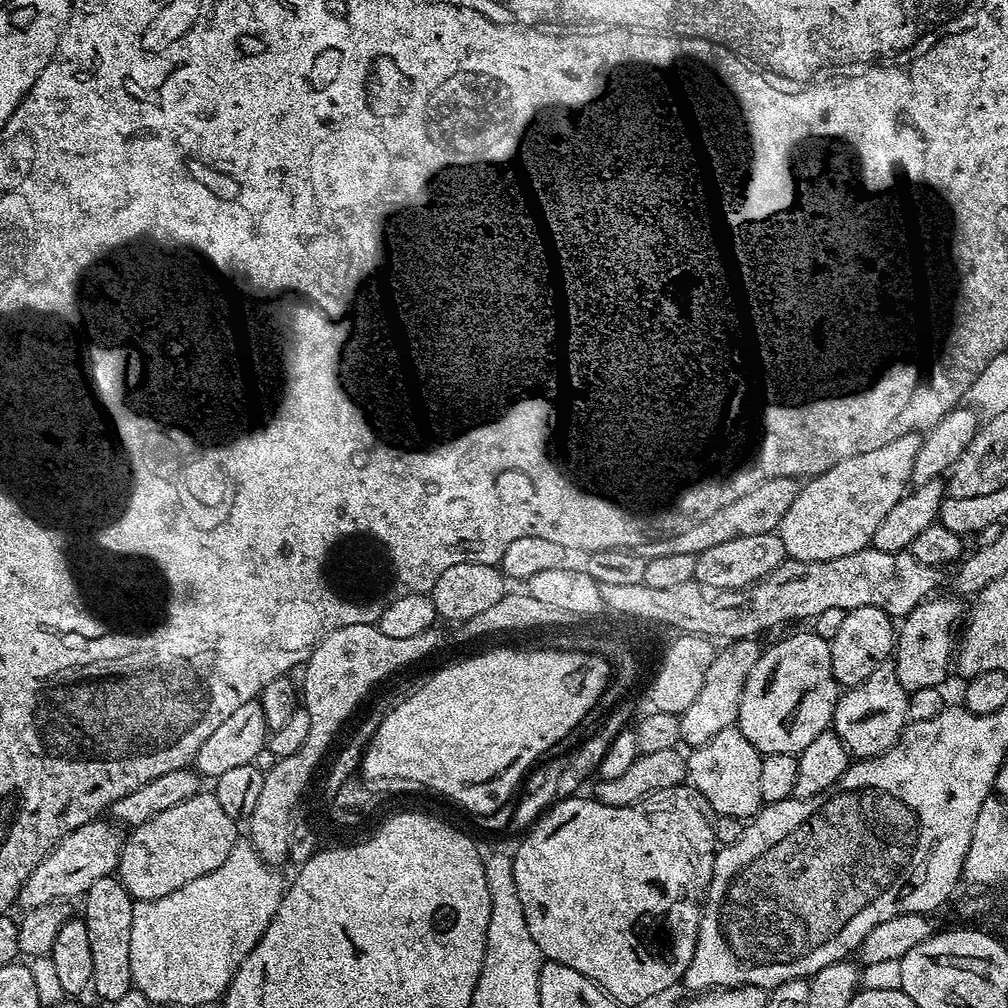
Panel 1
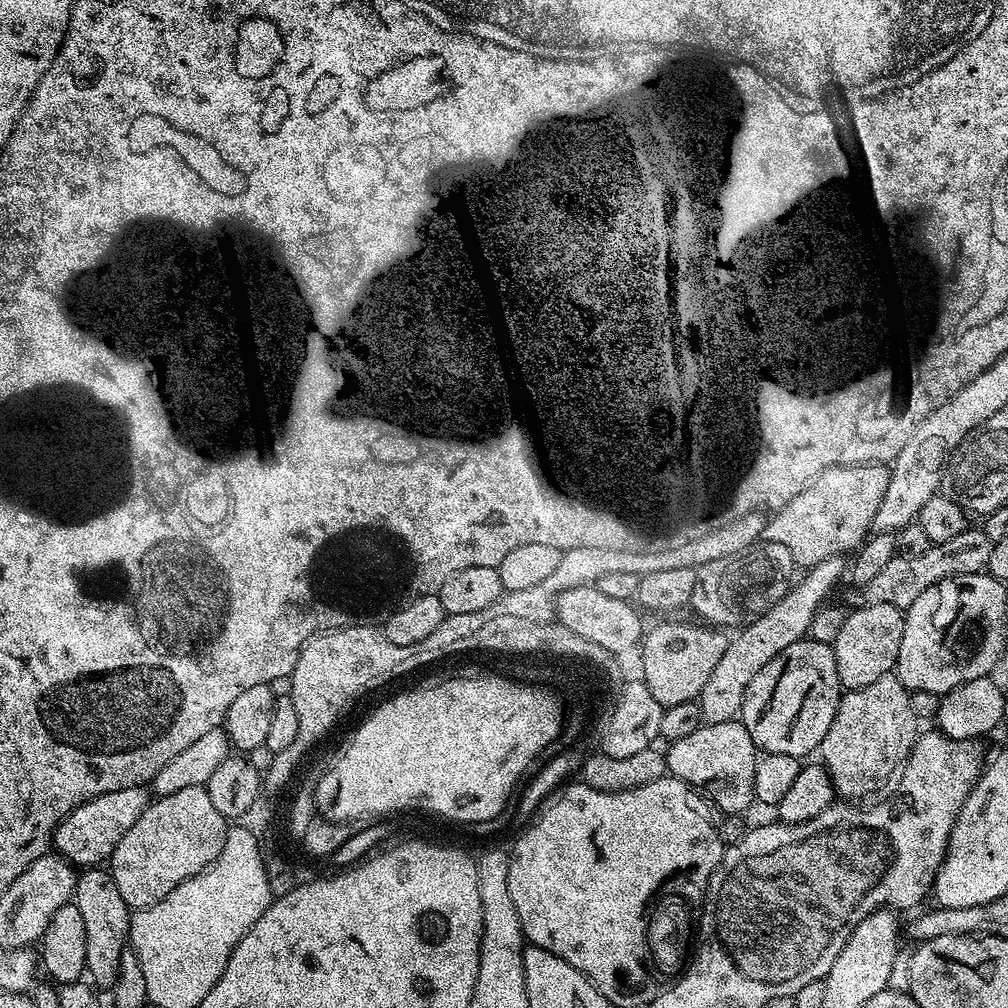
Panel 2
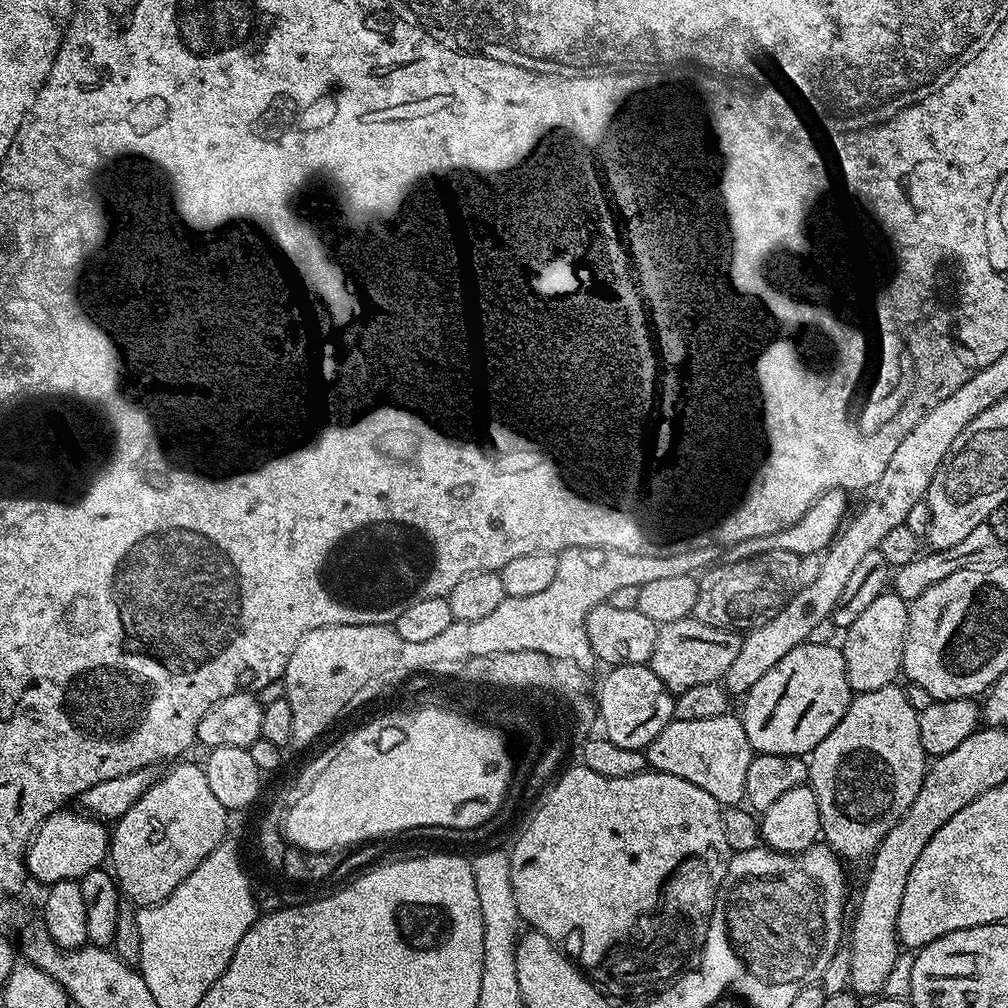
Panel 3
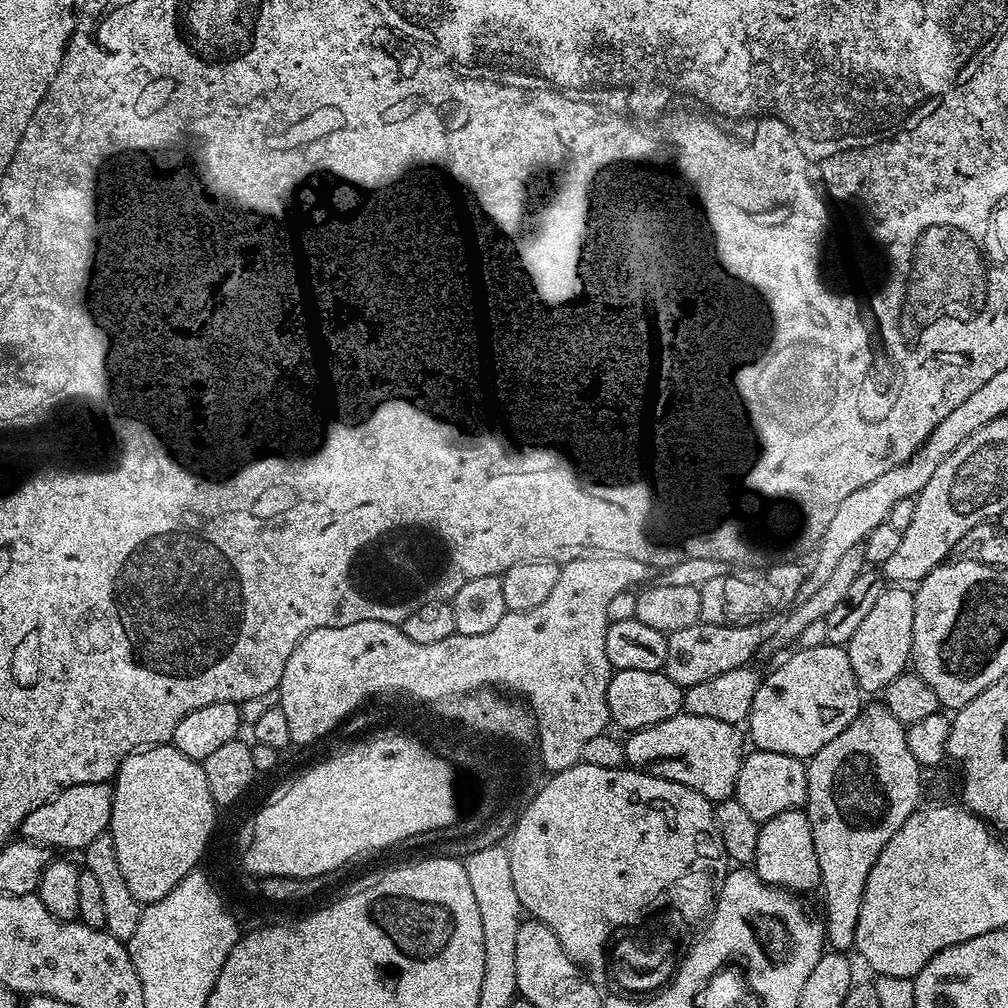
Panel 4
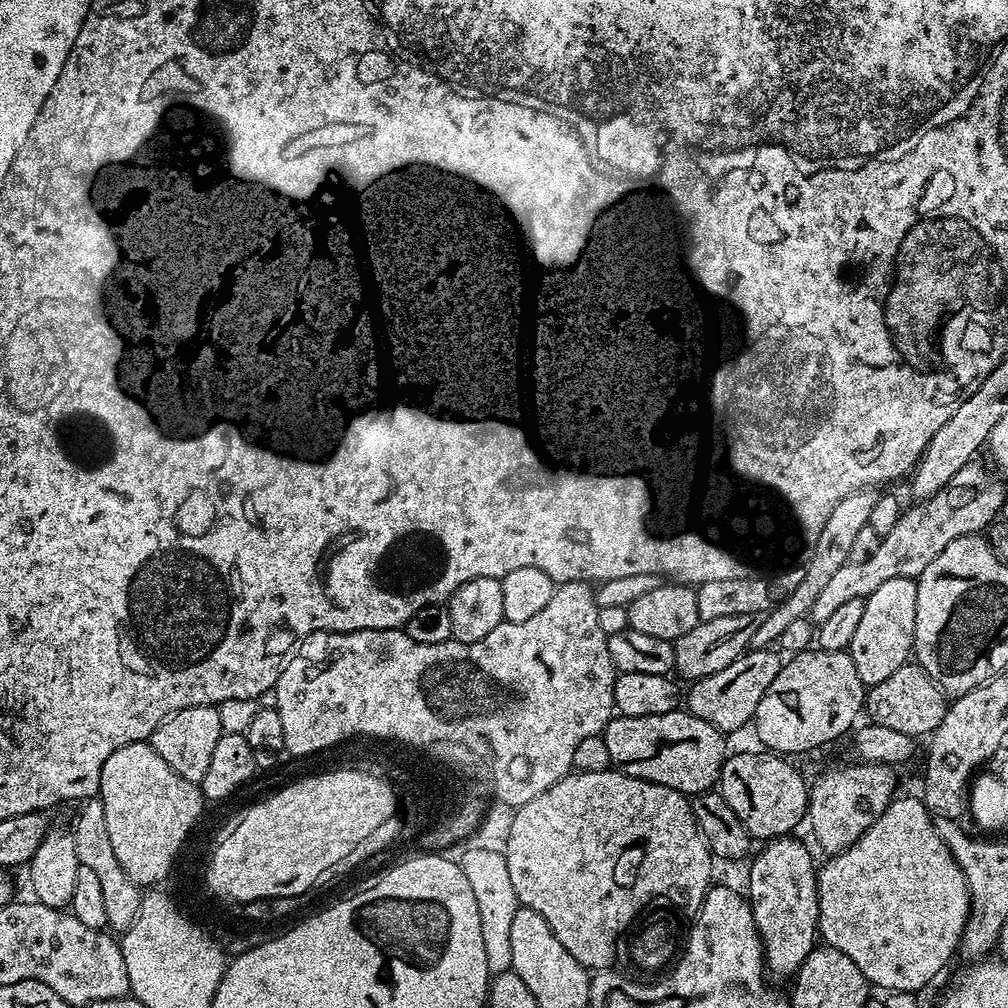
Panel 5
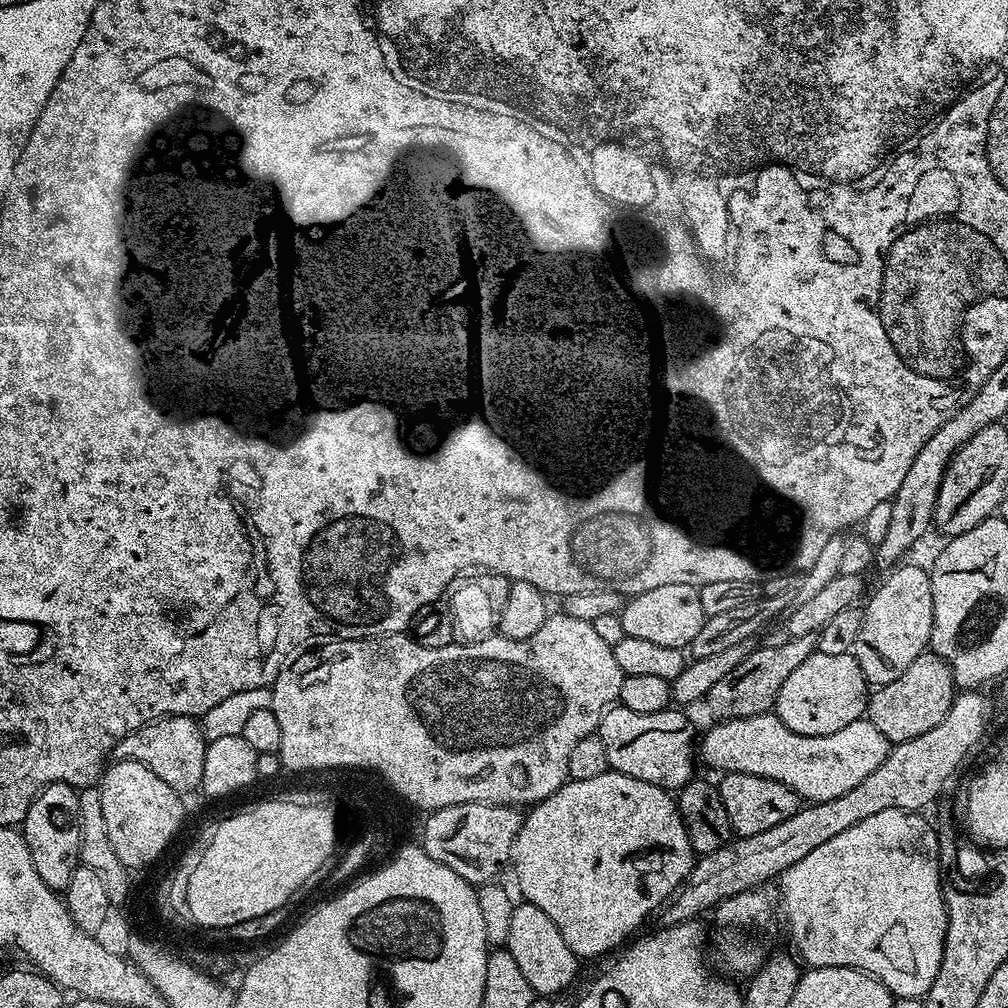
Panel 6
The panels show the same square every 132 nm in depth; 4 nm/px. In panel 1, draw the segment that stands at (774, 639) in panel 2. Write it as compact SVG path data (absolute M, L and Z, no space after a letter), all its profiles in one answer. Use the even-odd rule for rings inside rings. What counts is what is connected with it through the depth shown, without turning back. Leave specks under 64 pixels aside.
M759 639L733 640L725 643L710 662L710 670L706 670L706 679L702 681L702 691L694 698L691 706L680 713L680 739L689 749L702 746L714 738L722 730L733 727L738 721L738 710L742 690L746 686L746 678L750 670L754 670L754 662L758 662L762 651Z

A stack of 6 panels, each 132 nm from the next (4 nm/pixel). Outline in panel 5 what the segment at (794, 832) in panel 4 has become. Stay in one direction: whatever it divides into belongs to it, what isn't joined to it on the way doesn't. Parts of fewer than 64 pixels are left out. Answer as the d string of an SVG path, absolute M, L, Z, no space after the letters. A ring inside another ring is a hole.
M795 835L777 836L767 841L764 848L756 857L751 857L752 865L748 868L748 892L746 899L752 905L754 922L760 934L760 941L764 947L764 967L776 976L795 977L796 971L806 962L812 949L817 947L820 931L820 899L818 898L817 865L812 865L812 852Z

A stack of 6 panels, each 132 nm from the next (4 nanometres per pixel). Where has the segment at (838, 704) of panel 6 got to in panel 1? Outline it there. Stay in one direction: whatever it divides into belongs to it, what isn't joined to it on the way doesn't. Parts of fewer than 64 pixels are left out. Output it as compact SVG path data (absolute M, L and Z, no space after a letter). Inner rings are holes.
M814 630L796 632L763 649L742 690L738 727L762 754L796 756L818 734L829 731L838 697L830 666L830 643Z

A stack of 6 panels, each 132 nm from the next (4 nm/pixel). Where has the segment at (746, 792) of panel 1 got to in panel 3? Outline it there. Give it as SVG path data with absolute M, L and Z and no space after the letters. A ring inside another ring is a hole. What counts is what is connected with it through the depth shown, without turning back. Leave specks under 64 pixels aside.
M729 714L718 718L697 720L673 719L650 742L646 749L648 768L662 774L674 774L686 782L694 782L698 790L706 790L721 806L736 806L744 800L746 770L754 755L752 743L746 738L743 719Z

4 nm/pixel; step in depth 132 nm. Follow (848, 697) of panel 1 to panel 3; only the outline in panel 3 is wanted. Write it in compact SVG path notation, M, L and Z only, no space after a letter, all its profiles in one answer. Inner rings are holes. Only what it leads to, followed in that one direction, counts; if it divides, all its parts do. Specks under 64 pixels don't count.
M893 682L879 690L855 695L838 726L812 749L808 758L808 785L818 799L821 835L841 861L871 857L885 834L913 804L928 765L919 725L919 713L910 706L907 691Z

